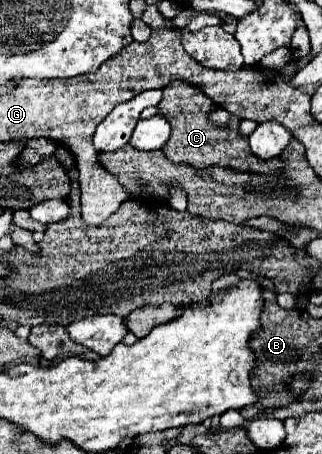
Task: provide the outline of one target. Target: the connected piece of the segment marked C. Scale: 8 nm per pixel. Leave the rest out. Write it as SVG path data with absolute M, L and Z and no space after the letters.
M173 82L163 90L163 100L159 102L159 114L169 120L171 136L163 146L163 154L173 164L191 166L197 170L205 170L209 166L223 166L237 172L259 172L259 174L283 174L283 160L259 160L251 148L247 138L239 134L239 120L231 118L227 128L219 128L209 120L209 112L215 110L215 104L195 86L187 82Z

